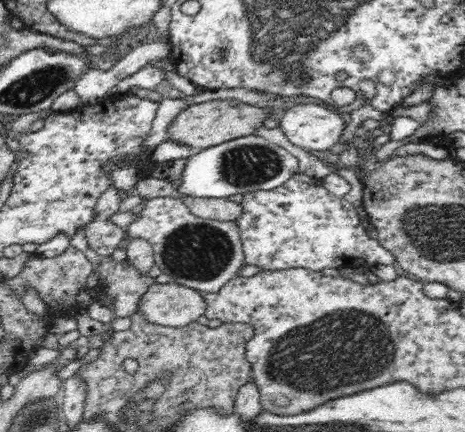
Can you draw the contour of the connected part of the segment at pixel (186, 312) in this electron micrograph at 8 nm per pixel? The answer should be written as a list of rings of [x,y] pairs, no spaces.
[[[154,283],[138,302],[148,321],[181,328],[196,322],[206,312],[206,299],[193,288],[178,283]]]

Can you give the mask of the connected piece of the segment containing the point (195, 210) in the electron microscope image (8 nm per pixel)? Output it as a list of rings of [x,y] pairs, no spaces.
[[[185,198],[190,214],[206,220],[233,221],[241,211],[240,205],[224,198]]]

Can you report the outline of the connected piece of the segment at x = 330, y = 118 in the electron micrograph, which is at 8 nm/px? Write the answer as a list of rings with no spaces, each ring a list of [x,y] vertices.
[[[306,103],[286,108],[280,118],[279,126],[294,146],[309,152],[310,150],[330,150],[340,146],[342,143],[341,132],[346,123],[332,106],[322,107],[314,103]]]

